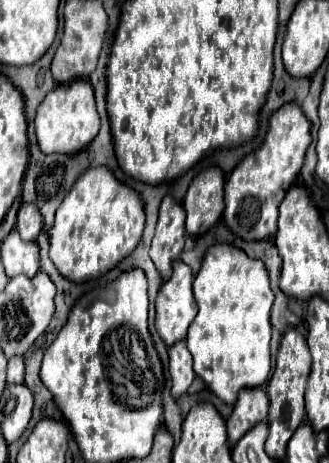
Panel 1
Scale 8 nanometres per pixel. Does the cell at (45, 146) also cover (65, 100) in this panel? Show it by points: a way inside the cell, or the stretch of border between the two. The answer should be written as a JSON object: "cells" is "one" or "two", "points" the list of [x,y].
{"cells":"one","points":[[60,123]]}

